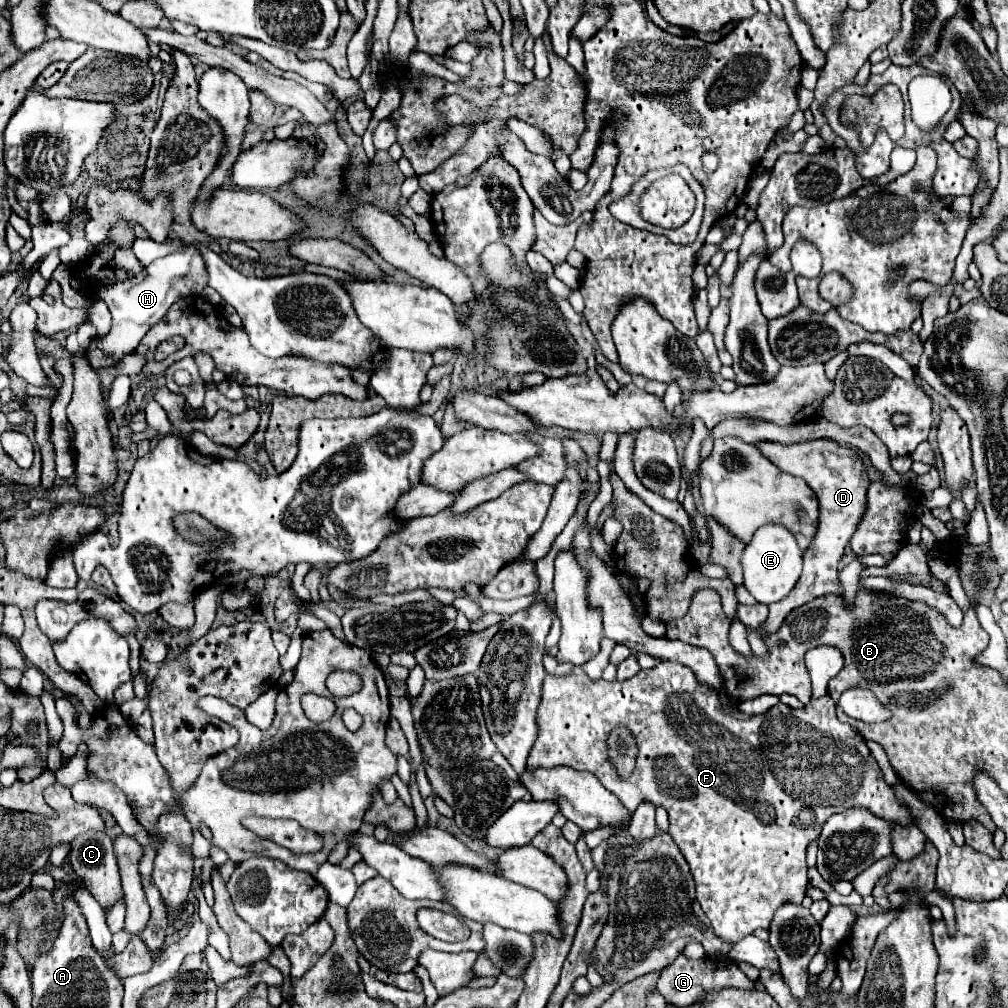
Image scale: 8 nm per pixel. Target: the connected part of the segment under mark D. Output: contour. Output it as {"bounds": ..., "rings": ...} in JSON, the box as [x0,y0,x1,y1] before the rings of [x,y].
{"bounds":[761,439,869,635],"rings":[[[815,439],[815,441],[805,441],[805,443],[793,443],[793,445],[781,445],[781,443],[761,443],[761,453],[773,461],[781,471],[801,477],[819,497],[821,505],[821,519],[819,519],[819,529],[815,539],[811,541],[811,547],[803,555],[803,573],[801,579],[797,581],[793,591],[781,601],[769,605],[769,615],[761,625],[761,635],[771,635],[775,633],[789,611],[795,607],[801,607],[809,603],[811,599],[819,595],[843,595],[841,583],[839,583],[839,559],[843,557],[845,545],[855,533],[859,521],[863,519],[867,511],[867,489],[869,489],[869,475],[867,469],[863,467],[861,457],[849,449],[841,447],[839,443],[831,439]]]}

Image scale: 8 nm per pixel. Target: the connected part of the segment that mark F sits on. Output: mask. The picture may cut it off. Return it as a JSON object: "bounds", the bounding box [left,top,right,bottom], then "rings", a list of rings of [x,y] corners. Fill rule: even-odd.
{"bounds":[527,665,915,943],"rings":[[[657,665],[657,667],[653,667],[653,669],[641,669],[641,671],[639,671],[639,673],[637,673],[637,675],[633,675],[633,677],[631,677],[631,679],[625,679],[625,681],[615,681],[615,683],[609,683],[609,685],[607,685],[607,687],[603,687],[603,679],[599,679],[599,681],[593,681],[593,679],[589,679],[589,677],[587,677],[587,673],[585,673],[585,671],[583,671],[583,669],[581,669],[581,667],[575,667],[575,669],[573,669],[573,671],[571,671],[571,673],[569,673],[569,675],[565,675],[565,677],[559,677],[559,675],[547,675],[547,677],[545,677],[545,683],[543,683],[543,697],[541,697],[541,705],[539,705],[539,711],[537,711],[537,725],[539,725],[539,737],[537,737],[537,741],[535,741],[535,745],[533,745],[533,749],[531,749],[531,753],[529,753],[529,759],[527,759],[527,767],[529,767],[529,769],[537,769],[537,767],[545,767],[545,769],[549,769],[549,767],[557,767],[557,765],[567,765],[567,767],[573,767],[573,769],[579,769],[579,771],[589,771],[589,773],[593,773],[593,775],[595,775],[595,777],[597,777],[597,779],[598,779],[598,780],[599,780],[599,781],[601,781],[601,783],[603,783],[603,785],[605,785],[605,787],[607,787],[607,789],[609,789],[609,791],[611,791],[611,793],[615,793],[615,795],[617,795],[617,797],[619,797],[619,801],[621,801],[621,803],[623,803],[623,805],[625,805],[625,807],[629,807],[629,811],[631,811],[631,813],[635,813],[635,809],[637,809],[637,807],[639,807],[639,805],[641,805],[641,803],[645,803],[645,801],[649,801],[649,803],[653,803],[653,805],[655,805],[655,807],[665,807],[665,809],[667,809],[667,813],[669,813],[669,823],[671,823],[671,827],[669,827],[669,835],[671,835],[671,837],[673,837],[673,839],[675,839],[675,841],[677,841],[677,845],[679,845],[679,849],[681,849],[681,853],[683,853],[683,855],[685,855],[685,859],[687,859],[687,863],[689,863],[689,867],[691,867],[691,871],[693,871],[693,879],[695,879],[695,885],[697,885],[697,901],[699,901],[699,903],[701,903],[701,909],[703,909],[703,911],[705,911],[705,915],[707,915],[707,917],[709,917],[709,921],[711,921],[711,925],[713,925],[713,929],[715,929],[715,933],[717,933],[717,935],[719,935],[719,937],[721,937],[721,939],[725,939],[725,941],[729,941],[729,943],[737,943],[737,941],[741,941],[741,939],[743,939],[743,937],[747,937],[747,935],[751,935],[751,933],[753,933],[753,931],[755,931],[755,929],[757,929],[757,927],[763,927],[763,929],[769,929],[769,923],[771,923],[771,917],[773,917],[773,913],[775,913],[775,911],[777,911],[777,909],[779,909],[779,907],[781,907],[781,905],[783,905],[783,903],[787,903],[787,901],[789,901],[789,903],[801,903],[801,901],[803,901],[803,897],[805,897],[805,887],[807,887],[807,865],[805,865],[805,849],[807,849],[807,843],[809,843],[809,841],[813,841],[813,839],[817,839],[817,837],[819,837],[819,833],[821,833],[821,827],[823,827],[823,825],[825,825],[825,821],[827,821],[827,819],[829,819],[829,817],[831,817],[831,815],[835,815],[835,813],[841,813],[841,811],[847,811],[847,809],[855,809],[855,807],[863,807],[863,809],[867,809],[867,811],[869,811],[869,813],[873,813],[873,815],[877,815],[877,817],[879,817],[879,819],[885,819],[885,820],[888,820],[888,821],[891,821],[891,822],[898,822],[898,823],[900,823],[900,824],[902,824],[902,825],[911,825],[911,824],[914,824],[914,825],[915,825],[915,821],[914,821],[914,819],[913,819],[913,818],[912,818],[912,817],[911,817],[911,815],[909,815],[909,811],[907,811],[907,809],[905,809],[905,807],[903,807],[903,805],[901,805],[901,803],[899,803],[899,801],[897,801],[897,799],[895,799],[895,795],[893,795],[893,789],[891,789],[891,787],[889,787],[889,785],[887,785],[887,783],[885,783],[885,781],[871,781],[871,779],[879,779],[879,777],[871,777],[871,769],[873,769],[873,767],[875,767],[875,763],[871,763],[871,761],[873,761],[873,759],[867,759],[867,745],[865,745],[865,739],[863,739],[863,735],[861,735],[861,733],[859,733],[859,731],[857,731],[857,729],[855,729],[855,727],[851,727],[851,725],[847,725],[847,723],[841,723],[841,721],[839,721],[839,719],[837,719],[837,715],[835,715],[835,703],[833,703],[833,699],[829,699],[829,695],[825,695],[825,697],[819,697],[819,699],[811,699],[811,703],[809,703],[809,705],[805,705],[805,707],[803,707],[803,709],[791,709],[791,707],[787,707],[787,705],[783,705],[783,703],[777,703],[777,705],[775,705],[775,707],[771,707],[771,709],[769,709],[769,711],[765,711],[765,713],[761,713],[761,715],[745,715],[745,713],[741,713],[741,711],[739,711],[739,709],[729,709],[729,707],[723,707],[723,705],[719,705],[719,703],[721,703],[721,699],[719,699],[719,693],[717,693],[717,691],[713,691],[713,689],[711,689],[711,687],[709,687],[709,685],[705,685],[705,683],[701,683],[701,681],[697,681],[697,677],[695,677],[695,673],[693,673],[693,671],[691,671],[691,669],[689,669],[689,667],[681,667],[681,665]],[[616,727],[617,727],[617,729],[619,729],[619,727],[625,727],[625,729],[629,729],[629,731],[631,731],[631,735],[633,735],[633,739],[635,739],[635,741],[637,741],[637,745],[639,745],[639,755],[637,755],[637,761],[635,761],[635,769],[633,769],[633,775],[631,775],[631,777],[629,777],[629,779],[619,779],[619,775],[617,775],[617,771],[615,771],[615,767],[613,767],[613,763],[611,763],[611,761],[609,761],[609,755],[607,755],[607,737],[609,737],[609,734],[610,734],[610,732],[611,732],[611,730],[613,730],[613,728],[614,728],[614,729],[615,729],[615,728],[616,728]],[[761,805],[763,805],[763,809],[765,809],[765,807],[767,807],[767,805],[769,805],[769,807],[767,807],[767,809],[771,809],[771,811],[773,811],[773,815],[771,815],[771,813],[769,813],[769,815],[767,815],[767,813],[763,813],[763,811],[761,811]]]}

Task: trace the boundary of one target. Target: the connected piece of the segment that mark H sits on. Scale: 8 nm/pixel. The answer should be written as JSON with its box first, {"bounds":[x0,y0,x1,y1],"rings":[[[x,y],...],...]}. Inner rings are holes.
{"bounds":[87,245,209,369],"rings":[[[185,245],[183,249],[173,251],[163,259],[155,259],[141,273],[125,281],[115,281],[109,285],[95,287],[95,295],[107,303],[113,323],[107,335],[91,341],[87,349],[91,365],[95,369],[109,369],[115,367],[123,357],[133,355],[145,333],[167,315],[169,307],[185,295],[199,295],[199,291],[207,287],[207,279],[209,275],[201,253],[197,251],[195,245]]]}

